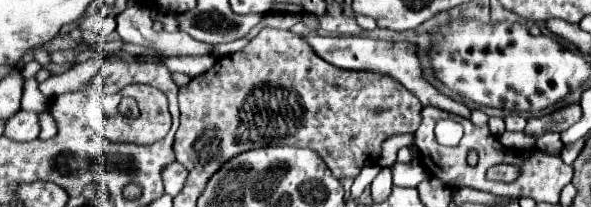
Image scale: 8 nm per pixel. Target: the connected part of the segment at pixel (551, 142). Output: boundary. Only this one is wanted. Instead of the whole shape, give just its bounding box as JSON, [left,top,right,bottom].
[536,133,564,151]

